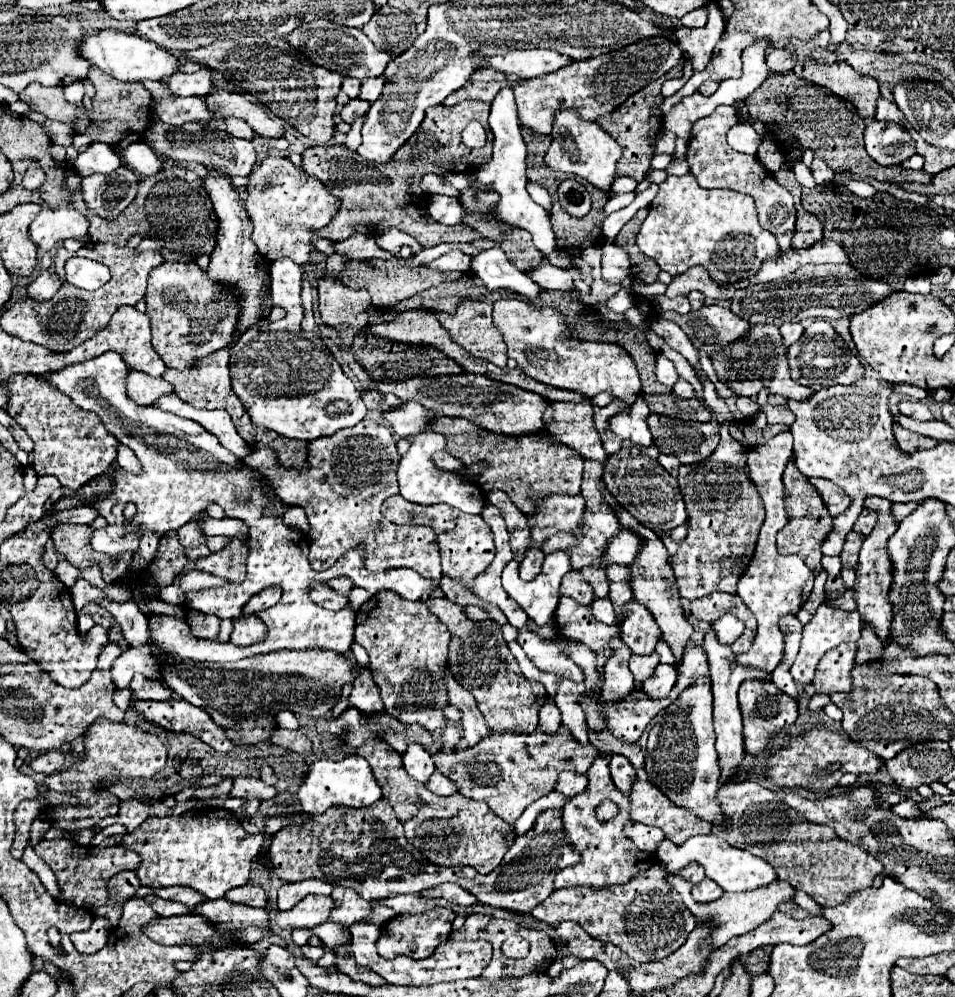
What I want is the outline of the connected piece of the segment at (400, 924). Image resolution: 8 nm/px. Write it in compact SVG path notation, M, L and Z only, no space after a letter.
M435 906L423 914L397 914L381 928L381 936L377 940L377 952L383 958L393 958L397 954L405 954L411 958L427 958L433 954L439 942L449 938L453 918L455 912L451 908L441 908L441 906Z

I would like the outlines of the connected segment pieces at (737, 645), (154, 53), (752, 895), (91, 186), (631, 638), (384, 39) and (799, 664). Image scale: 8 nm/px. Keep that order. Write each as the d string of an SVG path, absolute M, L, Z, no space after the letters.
M711 592L711 594L703 596L703 598L691 600L689 610L697 620L703 620L703 622L715 622L725 614L737 616L745 624L745 632L743 632L743 636L739 636L731 644L731 648L733 648L735 654L741 654L741 652L751 648L755 632L757 632L757 622L755 622L753 612L743 604L743 600L739 600L737 594Z
M101 30L95 34L85 34L83 44L79 46L81 54L89 58L95 66L99 66L109 76L121 82L143 82L143 80L167 80L167 76L179 70L181 62L169 50L157 46L135 34L125 34L119 30Z
M669 876L667 880L673 884L673 888L681 894L685 906L693 912L693 916L697 918L697 922L705 922L705 920L713 920L717 924L717 928L711 932L711 944L713 948L723 946L729 938L745 934L755 930L757 926L761 926L763 922L769 920L769 916L775 914L775 908L783 902L783 900L791 900L795 894L795 888L791 888L791 884L775 880L775 884L769 884L767 888L755 888L751 892L737 892L737 894L723 894L719 900L711 902L711 904L699 904L691 898L691 884L679 876Z
M127 166L111 174L93 174L81 180L83 200L103 218L117 218L135 198L139 178Z
M639 602L627 604L627 616L621 624L621 640L631 648L633 654L647 656L653 652L655 642L661 638L659 626L653 620L651 612Z
M391 6L377 8L371 22L363 26L363 32L377 48L391 52L391 56L403 54L417 38L413 16Z
M821 604L819 610L815 612L815 616L811 618L809 624L803 626L803 640L801 640L801 650L797 654L797 660L791 668L791 674L793 678L799 682L799 684L809 684L815 676L815 666L817 662L821 660L821 656L835 648L837 644L841 642L857 642L861 636L861 620L859 620L859 612L847 612L847 610L837 610L837 608L831 608L827 604Z

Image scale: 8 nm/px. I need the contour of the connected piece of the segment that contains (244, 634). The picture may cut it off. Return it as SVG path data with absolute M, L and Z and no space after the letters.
M257 614L241 616L241 618L233 620L233 626L235 628L233 628L233 634L231 634L231 642L239 644L239 646L249 646L249 644L261 642L267 634L267 628Z

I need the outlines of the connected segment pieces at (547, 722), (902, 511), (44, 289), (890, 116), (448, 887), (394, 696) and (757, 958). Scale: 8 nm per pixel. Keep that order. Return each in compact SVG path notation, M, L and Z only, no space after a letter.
M549 700L549 702L545 702L543 704L543 708L541 708L541 712L539 712L539 730L541 732L557 732L559 730L559 726L561 726L561 712L559 712L559 708Z
M907 502L907 504L893 504L891 506L891 516L895 518L895 522L901 522L905 516L909 516L909 512L913 512L921 502Z
M45 266L45 268L39 272L39 276L27 286L27 292L29 292L29 296L35 298L35 300L47 300L47 298L51 298L51 296L57 292L59 286L61 286L59 278L57 278L53 272L49 272L47 266Z
M879 98L877 100L877 108L875 108L875 118L877 120L893 120L893 122L897 122L897 124L907 124L905 122L905 116L903 116L903 112L899 112L899 108L897 108L897 104L893 102L893 100L887 100L887 98Z
M439 884L439 886L435 886L435 888L425 890L423 896L425 896L425 898L441 898L441 896L443 896L445 900L449 900L449 902L453 902L453 904L459 904L459 906L471 906L471 904L477 902L467 890L459 888L457 884Z
M379 592L357 610L355 642L369 654L369 668L379 684L385 710L405 724L421 724L435 732L449 724L443 708L449 706L443 672L451 634L447 626L417 600L403 600L397 592Z
M763 946L763 948L757 948L755 952L749 952L747 956L741 956L739 960L743 962L745 970L747 970L751 976L757 976L757 974L761 974L761 972L767 970L771 950L773 950L773 946Z

